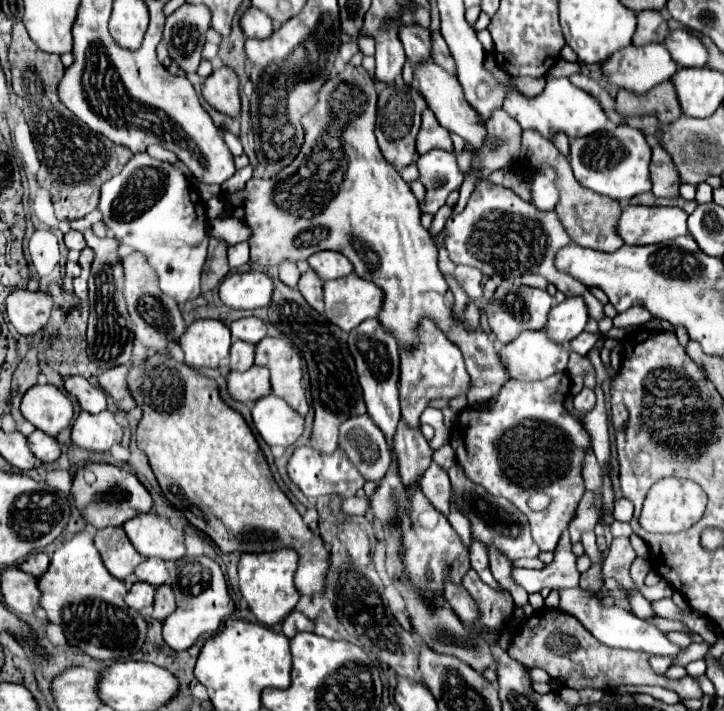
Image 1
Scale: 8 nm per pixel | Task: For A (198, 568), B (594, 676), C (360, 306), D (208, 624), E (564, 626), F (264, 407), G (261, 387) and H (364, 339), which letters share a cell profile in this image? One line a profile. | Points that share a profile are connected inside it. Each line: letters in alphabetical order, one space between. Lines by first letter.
A D
B E
C
F
G
H

